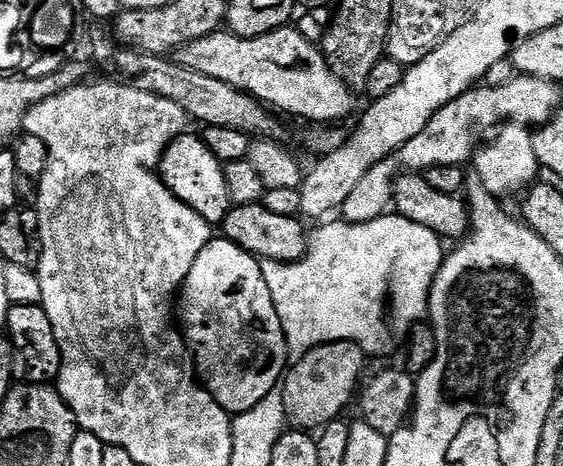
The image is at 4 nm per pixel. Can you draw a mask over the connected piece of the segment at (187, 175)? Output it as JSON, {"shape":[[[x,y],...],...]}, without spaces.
{"shape":[[[199,134],[179,135],[164,151],[158,174],[170,194],[194,209],[194,213],[198,213],[198,217],[202,217],[210,225],[223,224],[224,218],[233,208],[230,193],[226,190],[224,164],[218,161],[218,157],[214,157],[214,153],[210,153]]]}

